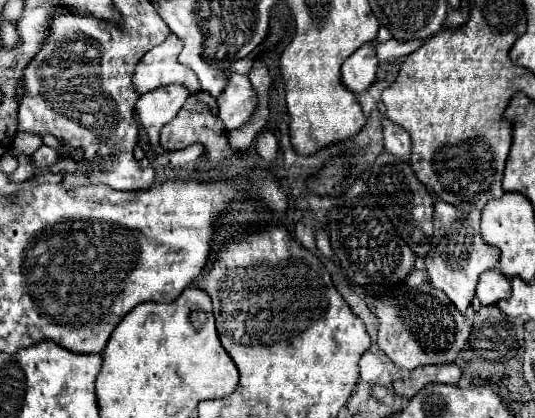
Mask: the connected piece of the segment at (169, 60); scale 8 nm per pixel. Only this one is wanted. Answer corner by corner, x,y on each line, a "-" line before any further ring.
169,34
165,42
151,48
135,68
133,84
137,86
137,90
145,94
159,86
183,84
191,94
199,92
201,84
197,82
197,76
187,66
181,66
181,62
177,62
179,54
181,38
177,38
175,34

